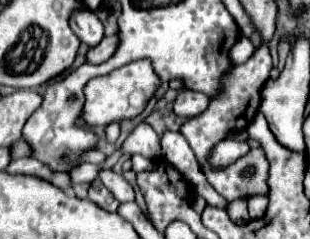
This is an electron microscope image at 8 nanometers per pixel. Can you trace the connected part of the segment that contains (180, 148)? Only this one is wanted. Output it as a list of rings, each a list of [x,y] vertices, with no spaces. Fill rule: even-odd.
[[[166,131],[160,139],[162,145],[162,157],[172,163],[174,167],[178,167],[178,171],[182,171],[184,179],[192,185],[192,189],[202,195],[208,205],[216,205],[216,207],[226,207],[228,203],[220,197],[206,181],[206,177],[202,175],[202,171],[198,169],[198,161],[194,157],[194,151],[190,151],[190,145],[186,143],[186,139],[180,133],[172,133]]]

